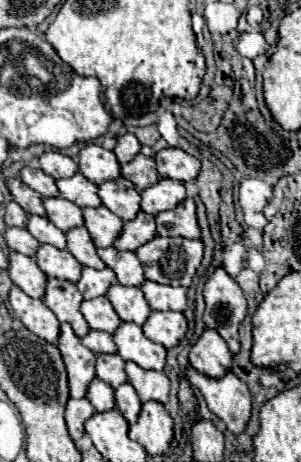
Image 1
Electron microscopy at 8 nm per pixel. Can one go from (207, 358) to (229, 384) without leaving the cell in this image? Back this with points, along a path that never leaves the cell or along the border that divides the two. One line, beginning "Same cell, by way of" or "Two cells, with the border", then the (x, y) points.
Two cells, with the border (190, 366), (196, 369), (198, 373), (202, 373), (202, 375), (212, 379), (221, 379), (226, 373), (231, 372)

